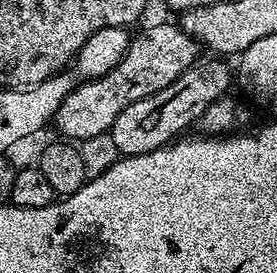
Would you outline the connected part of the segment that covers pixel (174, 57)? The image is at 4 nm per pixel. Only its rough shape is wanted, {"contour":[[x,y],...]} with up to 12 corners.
{"contour":[[177,23],[134,32],[107,75],[63,99],[58,134],[104,138],[199,60]]}

